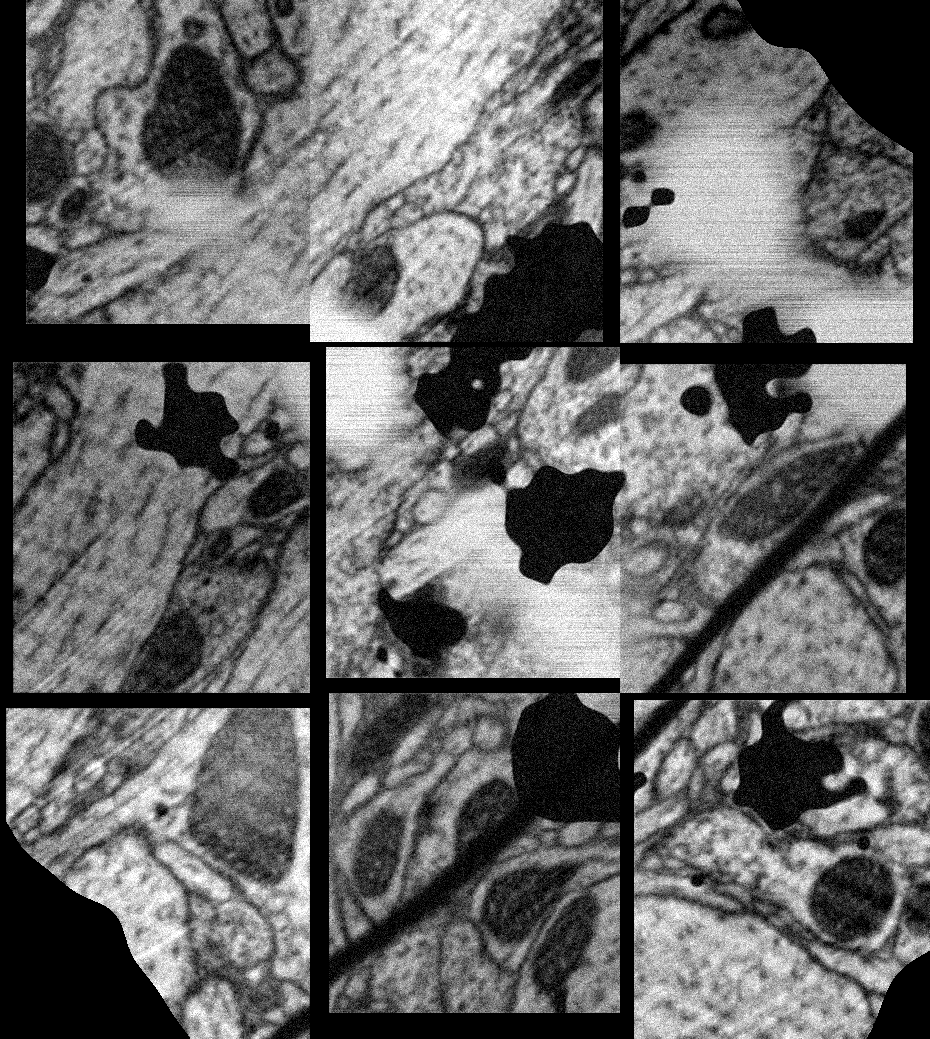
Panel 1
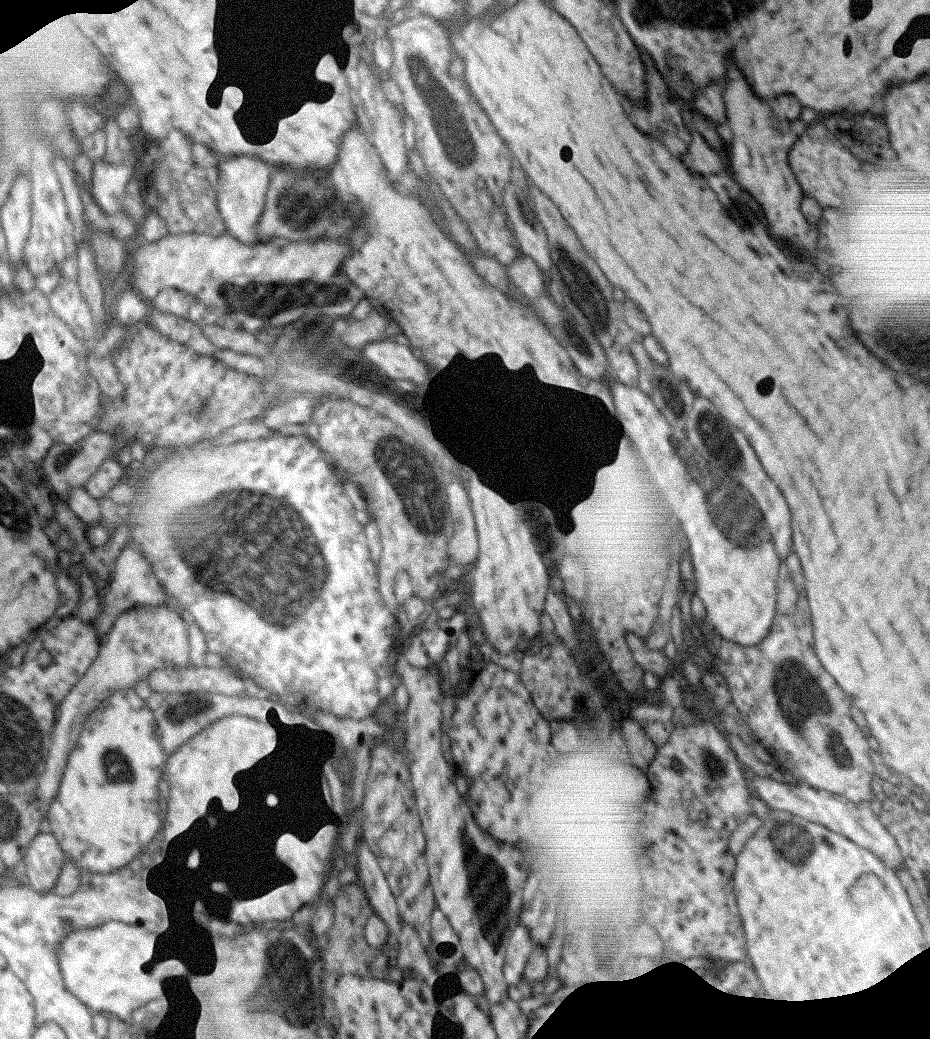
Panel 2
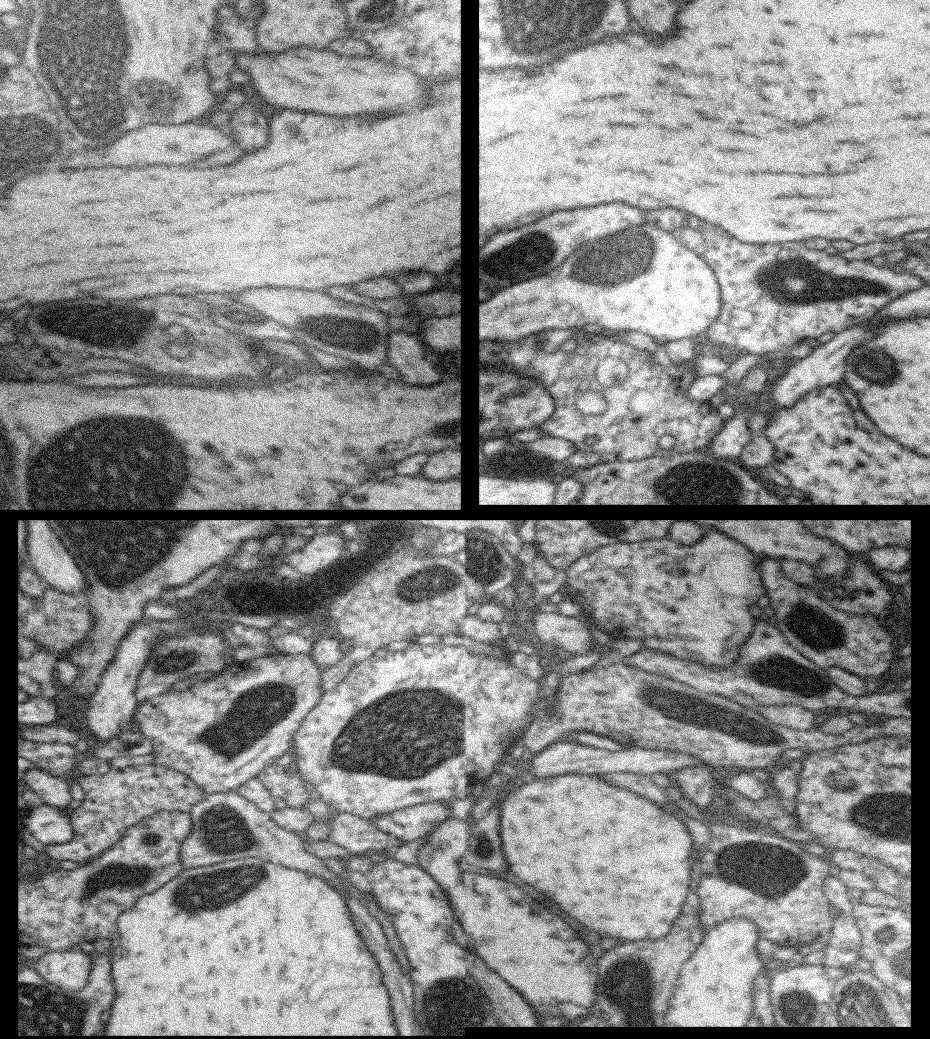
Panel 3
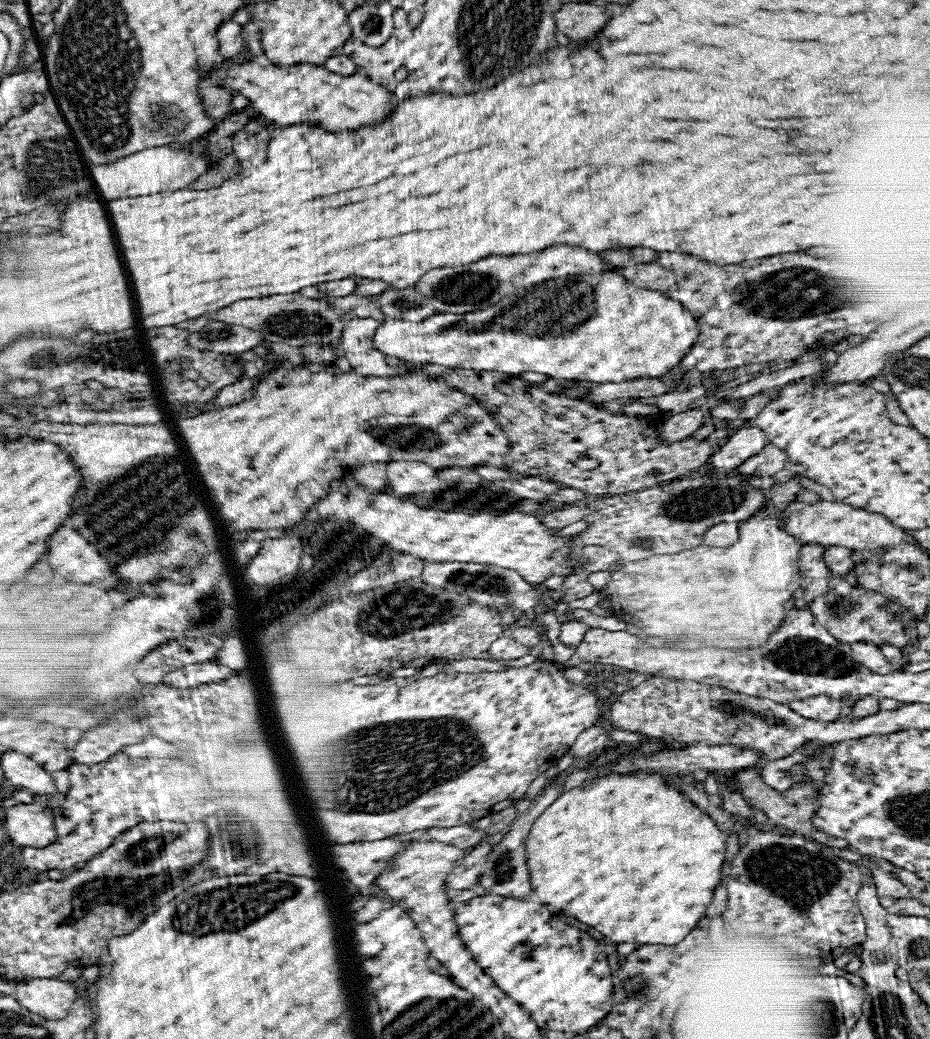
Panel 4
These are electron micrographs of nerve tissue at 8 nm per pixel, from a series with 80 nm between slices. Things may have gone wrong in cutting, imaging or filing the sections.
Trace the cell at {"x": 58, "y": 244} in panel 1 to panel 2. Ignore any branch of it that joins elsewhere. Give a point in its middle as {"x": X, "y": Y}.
{"x": 828, "y": 172}

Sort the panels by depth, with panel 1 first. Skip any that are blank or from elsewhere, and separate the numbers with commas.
1, 3, 4, 2

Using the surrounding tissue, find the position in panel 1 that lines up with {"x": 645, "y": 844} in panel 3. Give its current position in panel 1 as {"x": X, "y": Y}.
{"x": 816, "y": 608}

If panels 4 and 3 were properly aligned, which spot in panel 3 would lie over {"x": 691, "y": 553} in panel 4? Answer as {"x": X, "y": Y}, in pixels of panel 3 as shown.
{"x": 650, "y": 541}

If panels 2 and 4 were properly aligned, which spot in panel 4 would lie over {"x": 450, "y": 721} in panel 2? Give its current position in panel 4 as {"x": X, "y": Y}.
{"x": 643, "y": 629}

